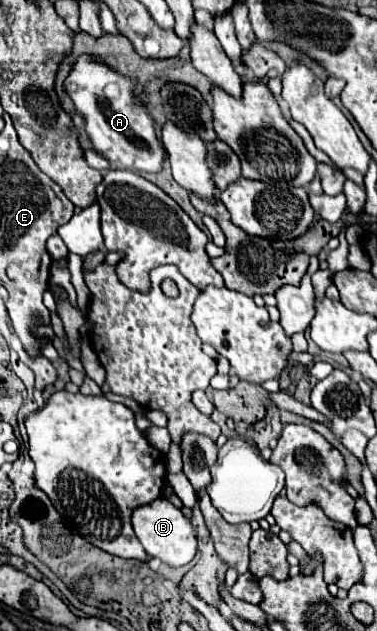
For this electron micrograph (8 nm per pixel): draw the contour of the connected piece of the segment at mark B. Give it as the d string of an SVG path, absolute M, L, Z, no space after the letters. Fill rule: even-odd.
M156 499L150 505L142 505L134 509L132 525L134 525L134 533L138 541L142 543L144 551L150 557L156 557L170 567L180 567L192 561L196 553L196 533L190 521L182 515L182 511L176 509L168 499Z

